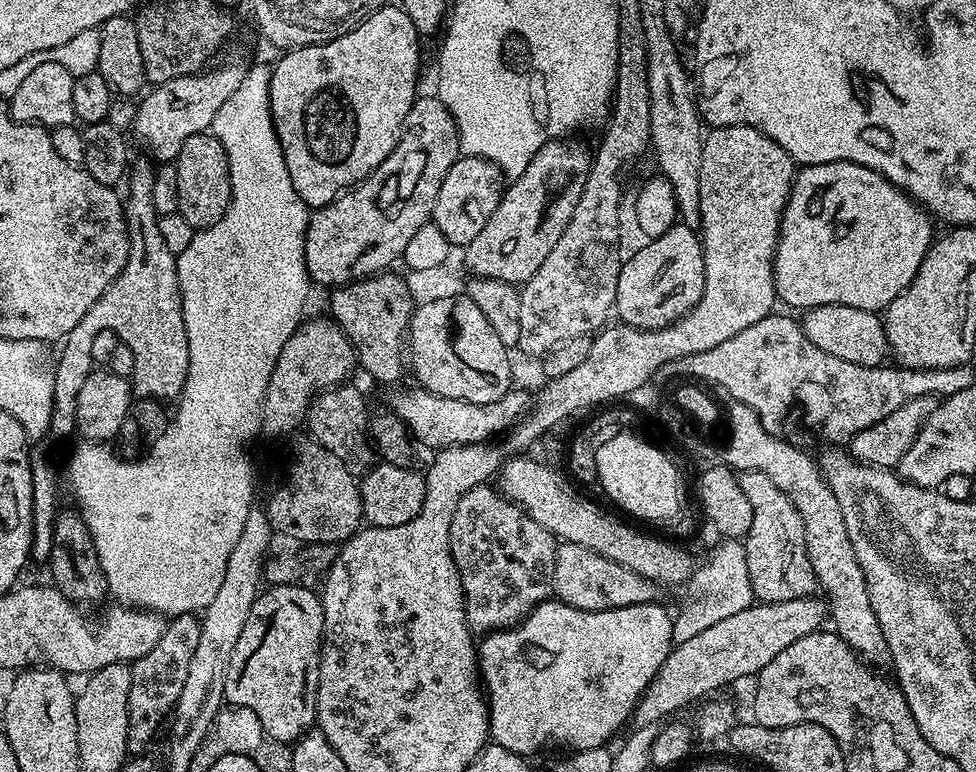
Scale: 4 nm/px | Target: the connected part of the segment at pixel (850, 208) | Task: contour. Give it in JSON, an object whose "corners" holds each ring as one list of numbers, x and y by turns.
{"corners":[[835,160,829,164,803,165,796,173,796,178,792,182,792,192,784,207,784,216,780,220,780,237,776,243,776,257,772,263,774,286,779,303,781,305,789,304,792,308,800,308,799,310,841,304,842,306,854,306,858,310,879,313,888,308,890,302,894,302,894,298,898,298,898,294,902,294,902,290,906,290,906,286,910,286,910,282,914,282,918,268,922,266,928,253,928,247,931,246,934,239,932,224,934,225,933,217,925,212,911,196,904,193,902,189,894,187,882,174,878,174,866,166,851,164,845,160]]}

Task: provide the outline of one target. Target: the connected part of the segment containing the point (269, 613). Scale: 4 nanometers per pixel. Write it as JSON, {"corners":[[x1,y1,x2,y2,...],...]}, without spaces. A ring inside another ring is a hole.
{"corners":[[277,584,268,586,257,596,254,606,250,606,250,618,246,618,246,626,242,626,242,634,238,637,238,643,234,645,234,654,230,654,230,666,226,670,226,690,224,699,229,705,254,710,258,714,258,722,266,730,269,740,276,740,279,744,291,745,302,736,313,731,316,724,316,691,318,690,318,678,320,677,320,645,324,643,324,601,319,595,311,592,311,587,303,584]]}

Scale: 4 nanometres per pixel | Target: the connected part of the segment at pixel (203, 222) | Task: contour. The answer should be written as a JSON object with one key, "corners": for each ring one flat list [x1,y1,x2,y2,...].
{"corners":[[208,132,194,134,194,138,182,142,182,150,178,150,174,163,178,170,178,210,182,218,186,218,194,230,218,223,232,200,230,166,222,142]]}

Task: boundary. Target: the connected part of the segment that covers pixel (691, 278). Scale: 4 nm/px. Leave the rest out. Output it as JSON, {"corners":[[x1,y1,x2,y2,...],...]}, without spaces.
{"corners":[[677,222,670,230,666,230,666,234,651,237,644,242,629,260,627,257,621,263,614,312,619,323,629,324,632,328,664,328,682,319,695,306,698,298,702,298,703,285,704,245,701,237,683,222]]}

